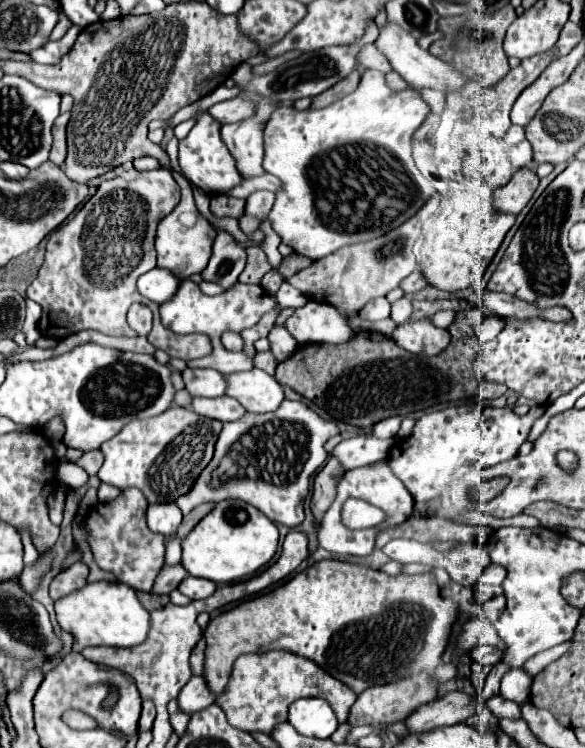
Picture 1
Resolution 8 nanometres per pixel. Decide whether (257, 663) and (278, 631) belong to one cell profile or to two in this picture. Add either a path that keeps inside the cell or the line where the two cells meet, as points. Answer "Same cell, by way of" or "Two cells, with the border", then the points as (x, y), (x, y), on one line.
Two cells, with the border (215, 697), (222, 694), (226, 689), (233, 672), (234, 662), (244, 654), (266, 653), (272, 650), (291, 652), (315, 662), (320, 668)

